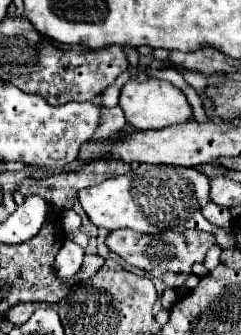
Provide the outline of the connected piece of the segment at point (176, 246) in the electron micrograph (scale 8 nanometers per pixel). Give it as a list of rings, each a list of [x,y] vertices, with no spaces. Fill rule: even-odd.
[[[126,228],[114,230],[106,238],[106,246],[118,254],[122,260],[126,260],[132,266],[138,266],[150,274],[158,272],[162,274],[168,288],[180,288],[182,282],[190,276],[190,268],[196,262],[204,262],[206,252],[216,244],[214,234],[198,232],[198,230],[186,230],[186,232],[164,232],[162,236],[142,236],[134,234]]]

